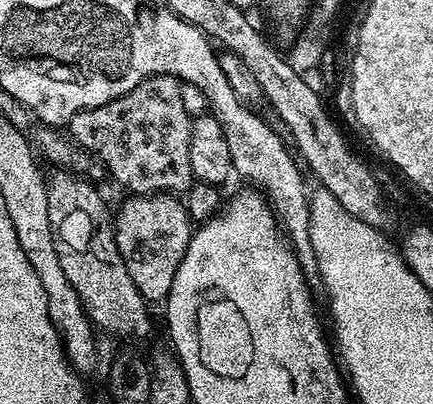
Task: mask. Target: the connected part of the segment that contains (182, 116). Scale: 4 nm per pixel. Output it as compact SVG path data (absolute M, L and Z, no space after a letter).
M150 75L147 79L142 79L140 85L136 85L136 89L132 89L128 93L124 93L120 97L116 97L112 101L108 101L104 105L94 107L91 111L81 111L76 113L68 120L68 128L70 127L69 138L83 151L91 151L104 166L110 170L110 175L122 187L127 187L128 192L135 196L157 195L159 193L186 193L190 190L191 183L195 182L192 173L192 165L190 164L190 124L192 117L184 109L183 98L180 97L181 82L172 75Z

